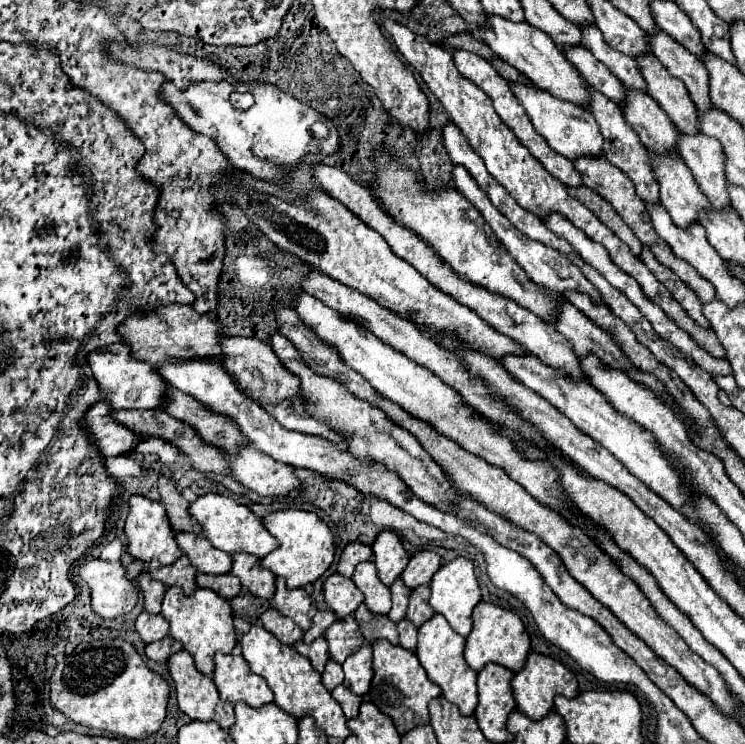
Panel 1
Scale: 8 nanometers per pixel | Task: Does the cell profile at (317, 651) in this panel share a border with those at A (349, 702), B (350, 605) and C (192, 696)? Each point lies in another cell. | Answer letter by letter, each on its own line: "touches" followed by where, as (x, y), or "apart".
A: apart
B: apart
C: apart

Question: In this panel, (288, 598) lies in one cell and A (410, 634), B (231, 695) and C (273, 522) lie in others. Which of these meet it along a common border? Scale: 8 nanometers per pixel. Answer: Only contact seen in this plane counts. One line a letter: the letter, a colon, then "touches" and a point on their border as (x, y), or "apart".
A: apart
B: apart
C: touches (285, 582)

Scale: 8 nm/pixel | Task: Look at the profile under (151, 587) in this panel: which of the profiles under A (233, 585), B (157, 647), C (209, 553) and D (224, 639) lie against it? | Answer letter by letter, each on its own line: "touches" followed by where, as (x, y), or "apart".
A: apart
B: apart
C: apart
D: touches (161, 600)

